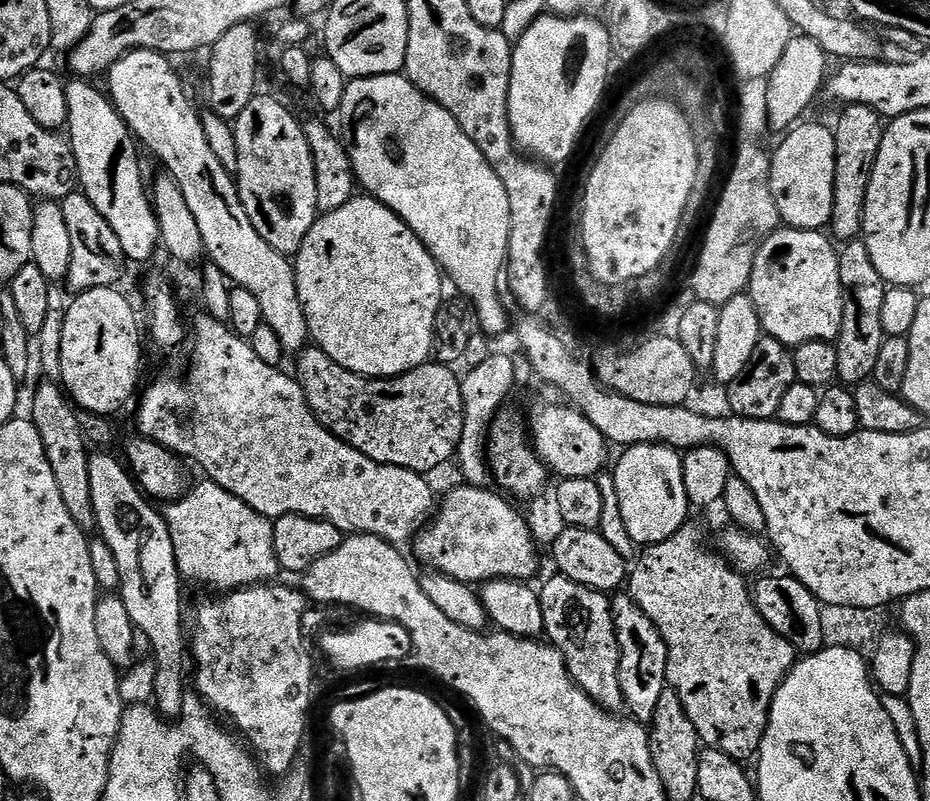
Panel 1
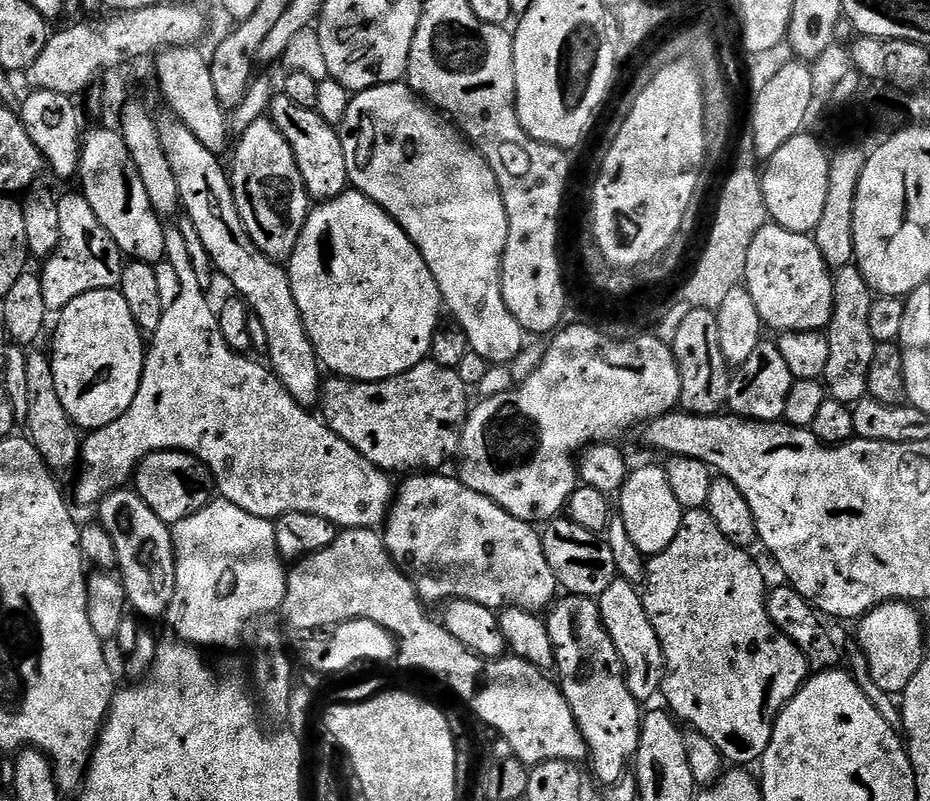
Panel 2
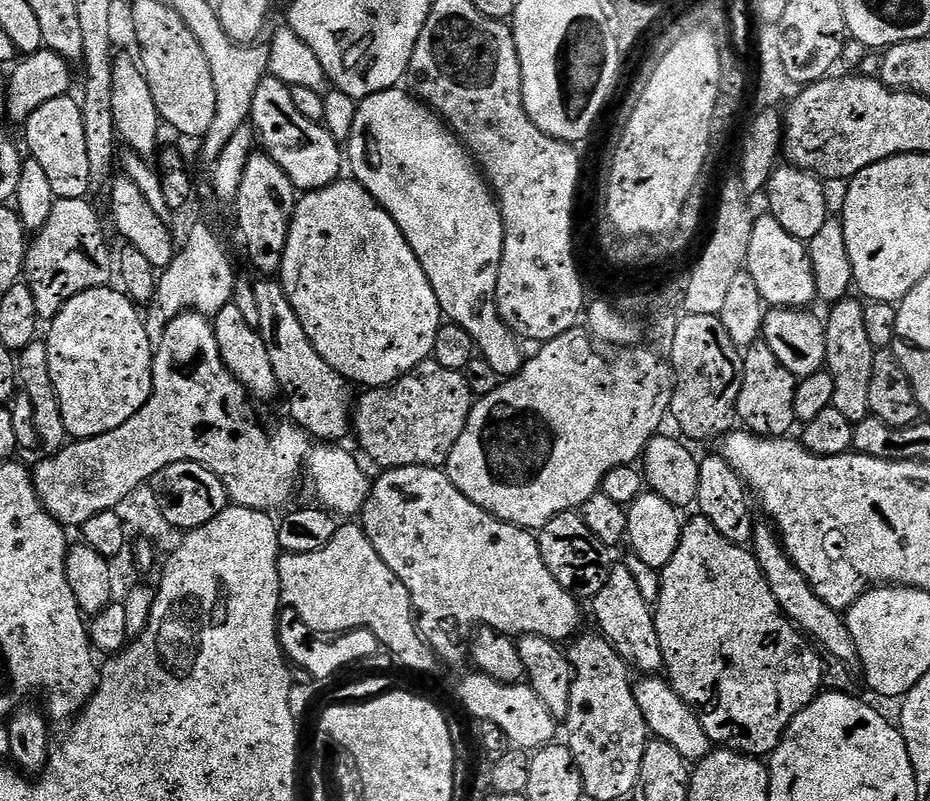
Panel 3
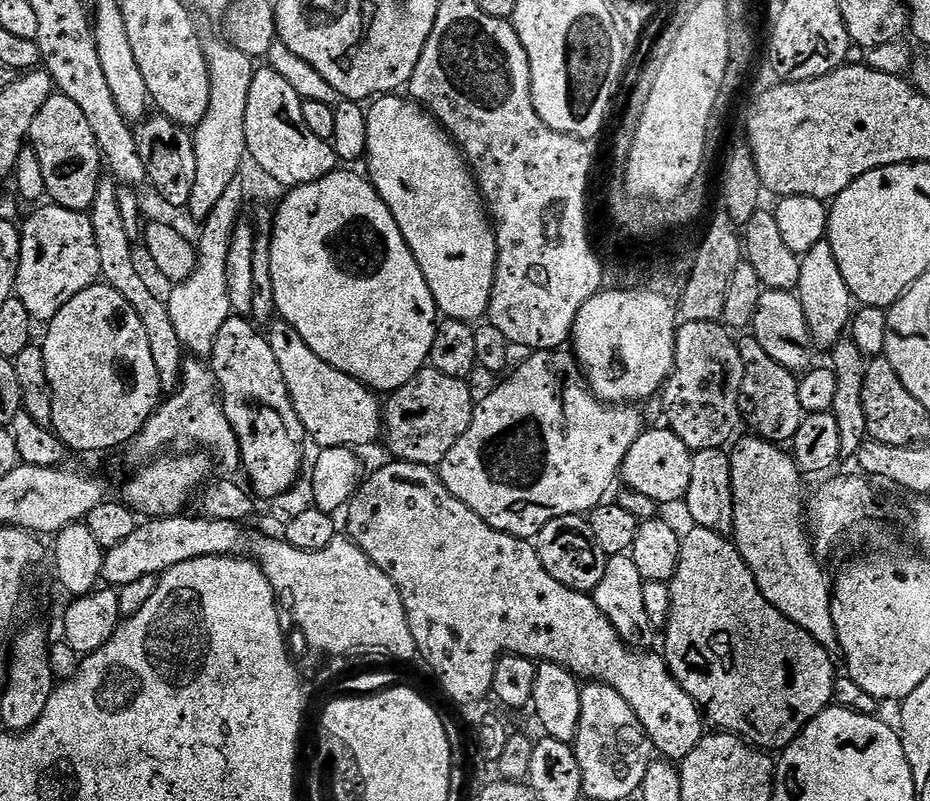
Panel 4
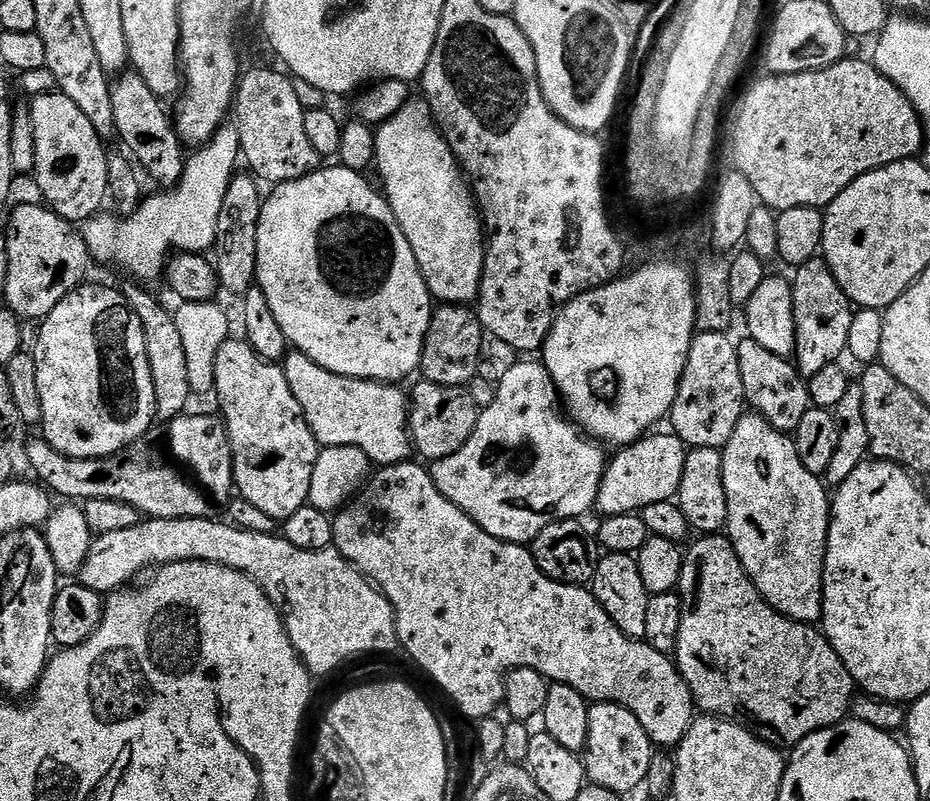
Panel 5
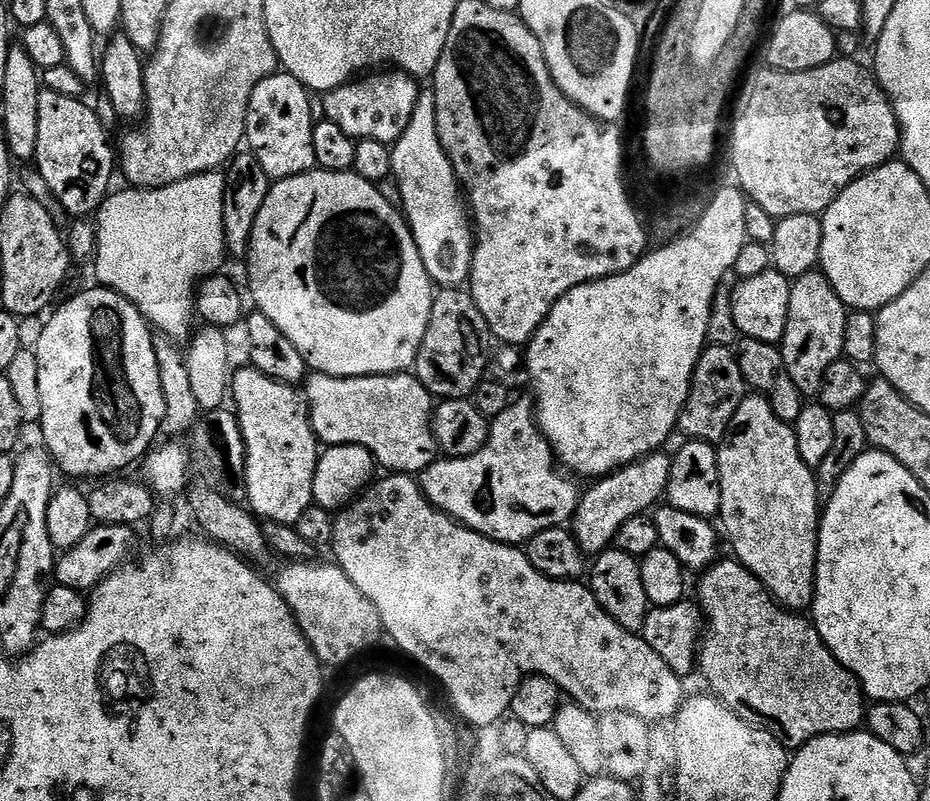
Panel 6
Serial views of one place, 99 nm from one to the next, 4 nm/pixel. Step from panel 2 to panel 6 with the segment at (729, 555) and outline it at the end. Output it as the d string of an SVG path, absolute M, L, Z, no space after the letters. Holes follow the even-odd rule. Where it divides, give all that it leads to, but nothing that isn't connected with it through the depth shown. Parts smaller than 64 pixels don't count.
M735 558L717 559L711 568L704 569L699 580L698 603L706 623L698 649L698 676L700 672L711 695L745 722L774 734L781 744L792 750L809 744L815 736L854 732L865 723L863 688L824 645L811 619L804 617L803 620L800 617L803 615L777 604L764 589L764 583Z

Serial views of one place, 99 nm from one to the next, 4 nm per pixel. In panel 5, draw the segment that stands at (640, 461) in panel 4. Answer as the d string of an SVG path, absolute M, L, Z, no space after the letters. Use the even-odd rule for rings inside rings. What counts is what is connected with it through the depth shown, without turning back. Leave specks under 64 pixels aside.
M649 434L642 440L623 445L617 451L620 453L613 460L611 457L607 461L594 505L595 511L600 511L601 517L643 513L646 506L672 500L677 495L688 456L686 446L674 434L656 435Z

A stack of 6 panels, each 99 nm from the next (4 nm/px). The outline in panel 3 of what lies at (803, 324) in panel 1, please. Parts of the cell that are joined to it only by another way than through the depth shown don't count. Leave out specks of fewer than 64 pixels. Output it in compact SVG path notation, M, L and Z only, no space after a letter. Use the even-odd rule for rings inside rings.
M770 214L763 215L757 215L752 221L746 270L750 278L754 278L758 294L762 294L765 305L807 309L811 305L808 303L817 299L814 266L810 262L808 245L794 238L794 234L786 234L786 230L782 230L782 222Z

